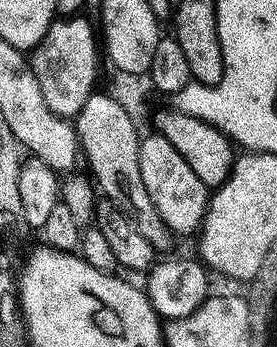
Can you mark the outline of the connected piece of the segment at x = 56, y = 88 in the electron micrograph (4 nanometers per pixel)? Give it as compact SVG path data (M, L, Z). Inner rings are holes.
M85 17L63 18L50 26L50 32L44 41L32 52L32 66L36 73L36 81L40 81L40 89L44 93L44 101L52 113L56 113L64 120L77 120L90 96L95 94L98 83L98 55L100 59L100 35Z

